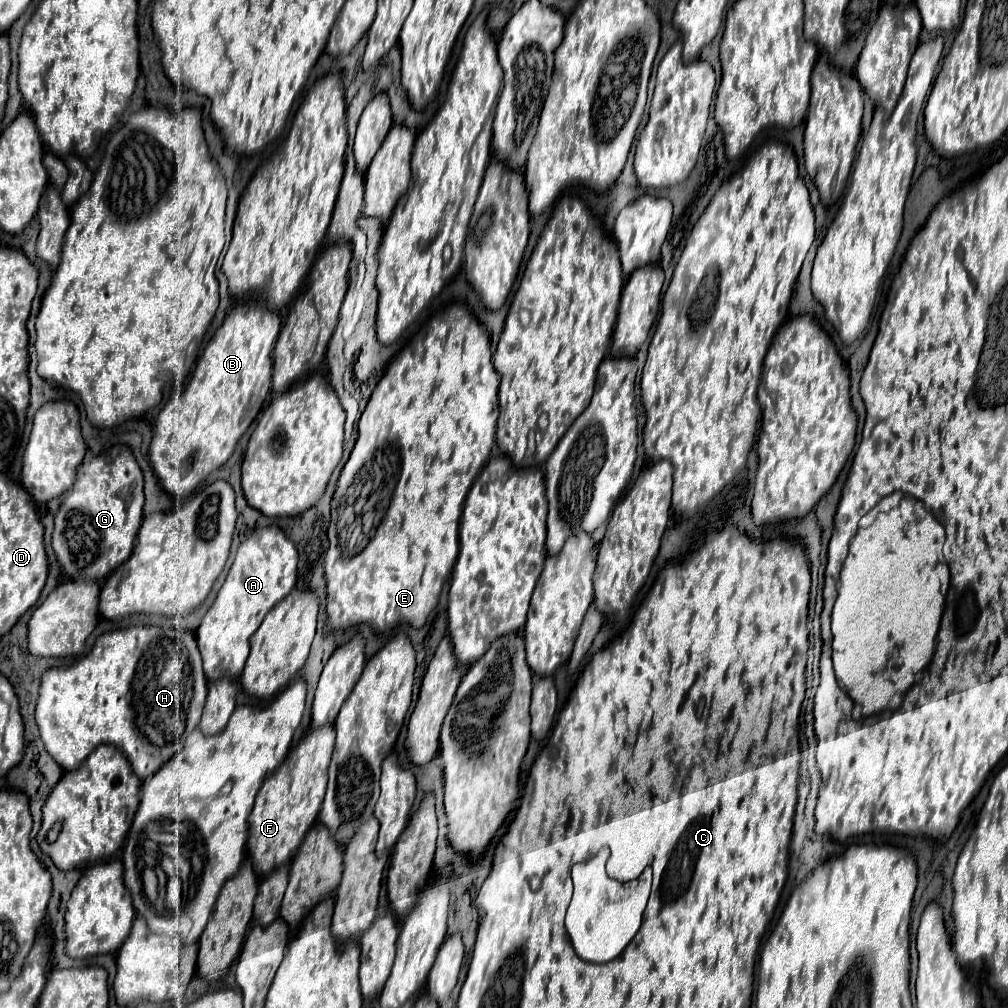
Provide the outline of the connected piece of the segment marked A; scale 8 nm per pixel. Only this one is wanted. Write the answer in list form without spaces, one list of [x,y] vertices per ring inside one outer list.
[[[265,527],[255,531],[247,541],[243,541],[239,545],[239,551],[235,555],[235,561],[227,573],[227,579],[223,583],[223,587],[217,593],[215,603],[211,605],[211,609],[207,611],[207,615],[203,617],[199,629],[197,629],[197,643],[199,643],[199,651],[203,657],[203,669],[209,681],[215,681],[215,677],[223,677],[223,675],[215,675],[217,669],[221,667],[221,663],[225,663],[227,657],[227,675],[229,677],[237,677],[241,675],[247,655],[249,655],[249,637],[255,633],[255,629],[261,625],[263,617],[271,611],[273,605],[277,605],[283,597],[287,597],[287,593],[291,593],[291,589],[297,583],[297,553],[295,553],[295,545],[291,539],[285,537],[285,533],[279,527]]]

